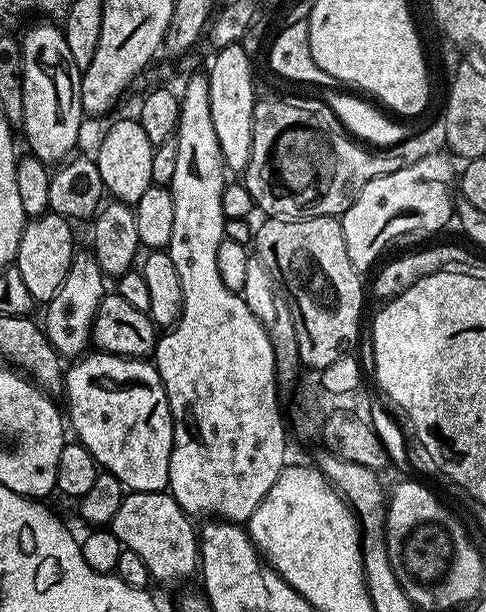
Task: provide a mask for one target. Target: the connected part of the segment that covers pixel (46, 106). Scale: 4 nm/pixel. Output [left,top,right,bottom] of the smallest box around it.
[19,24,81,166]

